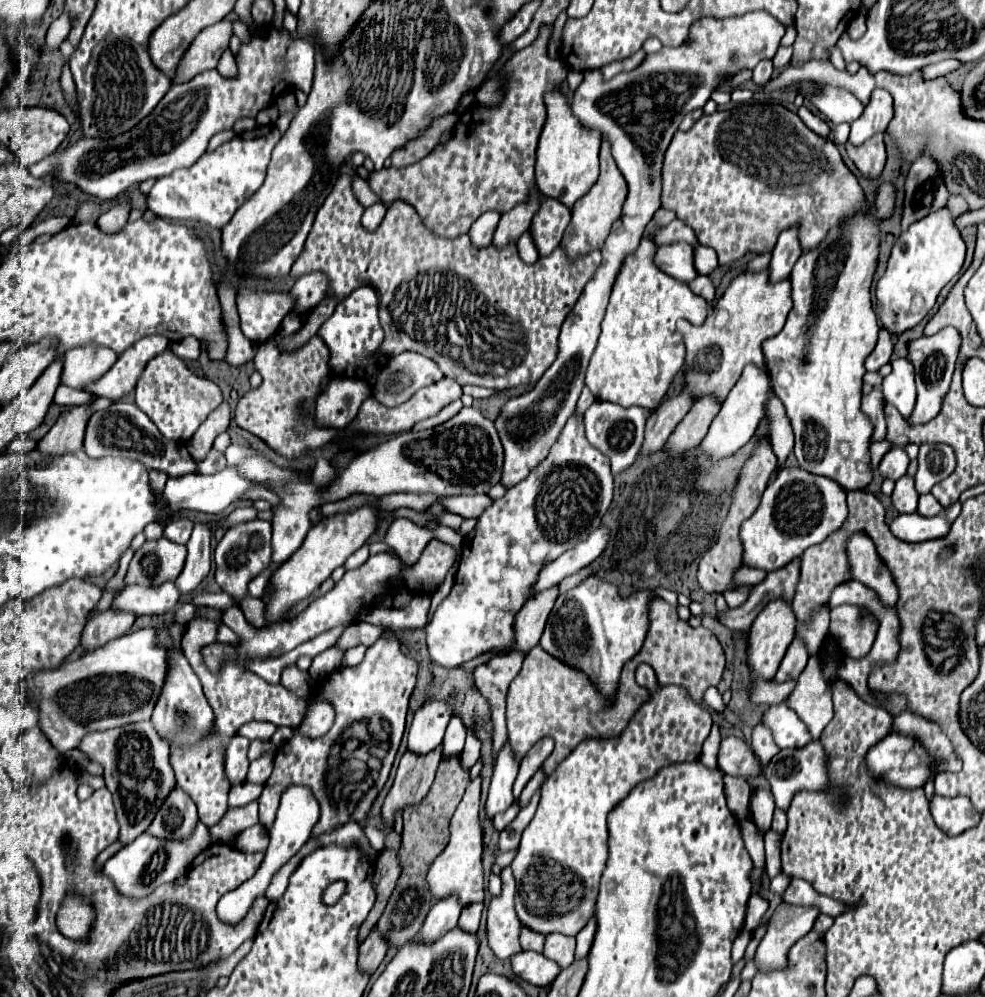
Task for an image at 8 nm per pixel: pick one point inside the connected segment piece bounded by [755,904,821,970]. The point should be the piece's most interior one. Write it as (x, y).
(788, 923)

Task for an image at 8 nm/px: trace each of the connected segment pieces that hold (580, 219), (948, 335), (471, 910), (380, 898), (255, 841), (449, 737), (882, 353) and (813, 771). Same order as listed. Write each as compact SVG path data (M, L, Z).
M607 138L601 140L601 156L599 156L599 160L601 160L599 178L591 186L591 190L583 198L577 200L577 204L573 208L571 226L567 228L567 232L563 236L563 242L561 242L561 246L565 248L565 252L571 258L575 258L577 254L587 254L589 250L601 250L603 248L603 242L605 242L613 222L619 218L621 206L625 202L625 196L627 196L627 182L625 182L623 174L619 172L619 168L615 166L615 160L611 156Z
M943 328L939 334L935 336L921 336L913 342L909 342L909 356L907 360L915 366L915 382L917 382L917 404L913 414L909 416L909 424L925 424L929 420L933 420L943 404L943 394L947 394L949 386L951 386L951 376L953 376L953 368L955 368L955 360L957 360L957 352L959 352L959 332L955 328Z
M483 902L465 906L463 912L461 912L461 918L459 918L459 928L475 934L477 928L479 928L479 922L481 922L481 912L483 912Z
M383 850L377 858L377 864L375 864L375 884L377 884L377 900L375 900L375 906L371 908L369 916L365 918L365 922L361 924L361 930L359 930L359 942L363 942L367 938L367 934L371 932L371 928L379 922L385 906L387 906L387 900L397 884L397 878L401 874L401 864L399 864L399 858L397 858L397 852L395 850Z
M251 826L237 836L237 849L241 852L249 852L249 846L255 850L265 848L265 844L267 844L265 838L269 838L265 826Z
M453 716L449 726L447 726L445 738L443 738L443 756L459 754L463 750L463 744L465 744L463 720L461 720L461 716Z
M881 330L877 346L875 346L875 350L869 354L869 358L865 362L867 372L877 372L883 364L887 364L889 358L891 358L891 352L893 352L893 340L891 340L887 330Z
M819 740L803 746L803 748L789 748L781 750L765 768L765 778L771 784L771 792L775 796L775 804L781 810L787 810L793 796L801 790L815 790L815 786L825 786L825 790L831 788L829 774L827 774L827 756Z

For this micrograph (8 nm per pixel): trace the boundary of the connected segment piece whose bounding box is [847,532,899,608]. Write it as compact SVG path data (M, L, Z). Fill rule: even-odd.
M863 532L853 534L847 544L847 556L853 578L867 588L873 588L885 608L894 605L899 596L898 588L885 564L879 560L871 538Z

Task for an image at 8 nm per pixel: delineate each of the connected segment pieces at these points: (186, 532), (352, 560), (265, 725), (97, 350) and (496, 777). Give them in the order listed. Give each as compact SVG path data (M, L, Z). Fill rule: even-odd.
M173 518L167 526L165 526L165 530L163 530L163 534L165 534L165 538L169 538L171 542L177 542L177 544L185 544L187 540L189 540L189 536L191 536L191 530L193 530L193 522L189 520L189 518Z
M365 544L365 546L361 546L355 554L351 554L351 556L347 558L345 568L347 568L347 570L351 570L351 568L359 568L367 558L369 558L369 546Z
M247 722L239 730L239 734L243 734L247 740L261 740L261 742L269 742L273 732L275 732L275 726L269 722Z
M79 346L67 350L61 384L71 388L83 388L103 376L117 360L117 354L105 346Z
M507 740L495 760L495 774L493 774L487 804L485 804L485 810L489 816L507 810L511 806L511 802L515 800L511 788L513 788L517 770L519 770L519 762L513 758L513 750Z

